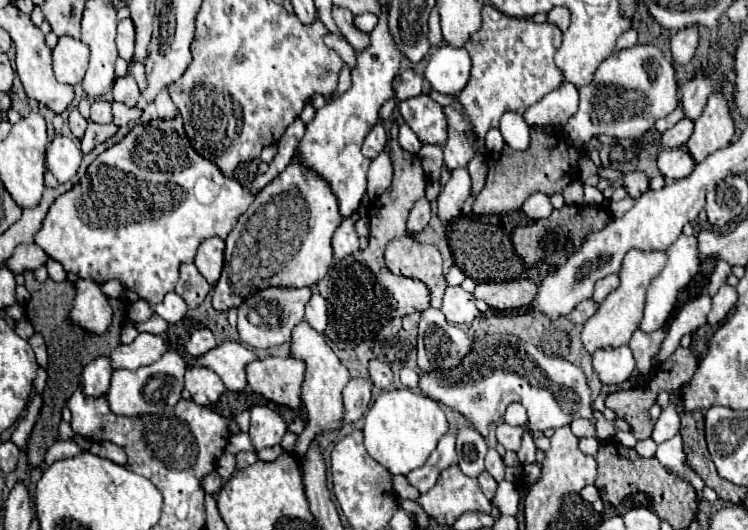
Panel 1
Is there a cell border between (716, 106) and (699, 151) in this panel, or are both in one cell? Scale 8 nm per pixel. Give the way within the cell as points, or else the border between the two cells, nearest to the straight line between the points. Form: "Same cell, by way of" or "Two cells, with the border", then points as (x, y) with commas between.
Same cell, by way of (715, 128)

